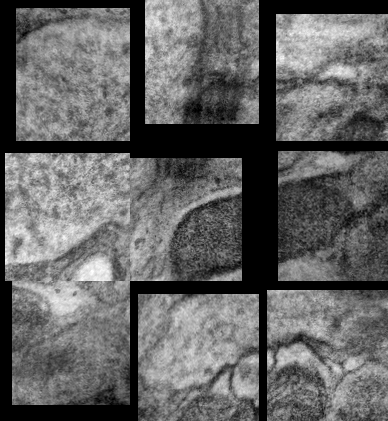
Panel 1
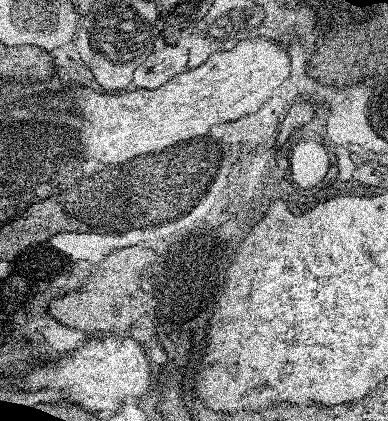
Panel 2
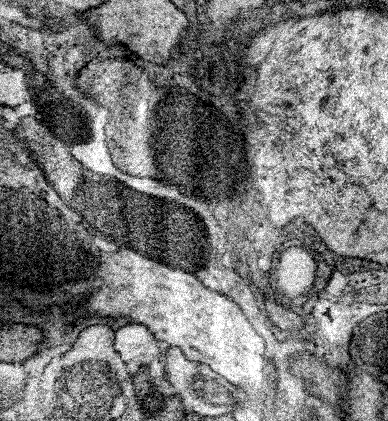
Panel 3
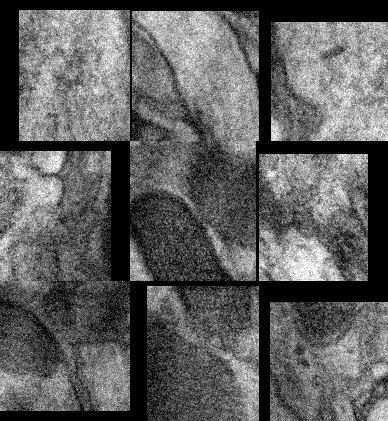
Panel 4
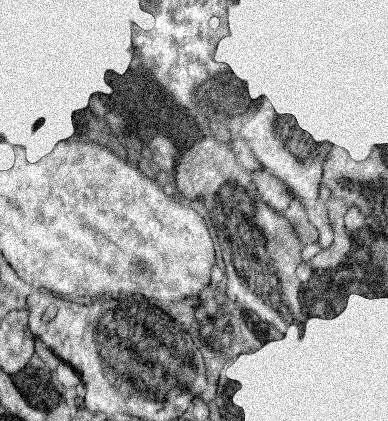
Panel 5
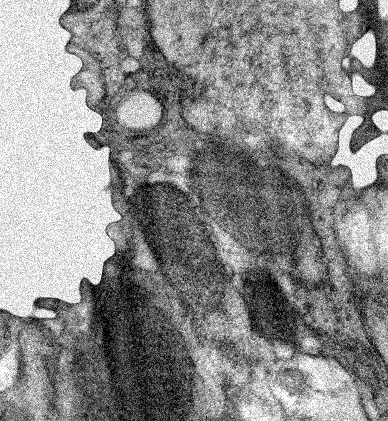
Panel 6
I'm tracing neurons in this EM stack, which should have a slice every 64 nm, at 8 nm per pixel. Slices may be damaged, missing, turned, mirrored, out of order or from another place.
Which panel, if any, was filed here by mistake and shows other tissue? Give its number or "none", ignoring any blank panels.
5

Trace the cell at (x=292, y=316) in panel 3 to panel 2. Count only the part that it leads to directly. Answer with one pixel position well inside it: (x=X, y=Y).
(x=301, y=113)

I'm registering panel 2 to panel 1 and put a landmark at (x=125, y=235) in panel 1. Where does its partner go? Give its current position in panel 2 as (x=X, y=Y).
(x=280, y=195)

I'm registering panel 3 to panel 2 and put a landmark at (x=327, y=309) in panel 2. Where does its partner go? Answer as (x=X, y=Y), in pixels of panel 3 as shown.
(x=346, y=124)

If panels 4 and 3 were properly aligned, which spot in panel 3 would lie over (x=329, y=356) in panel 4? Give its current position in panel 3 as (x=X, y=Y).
(x=349, y=339)

